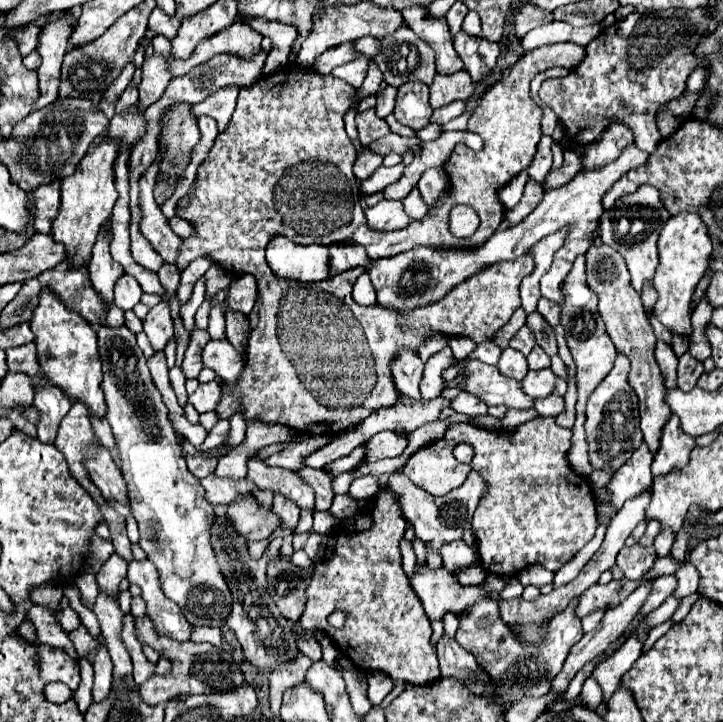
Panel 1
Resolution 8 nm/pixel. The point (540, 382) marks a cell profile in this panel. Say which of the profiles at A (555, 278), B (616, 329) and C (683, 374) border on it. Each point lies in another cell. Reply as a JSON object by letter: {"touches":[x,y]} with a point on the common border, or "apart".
{"A":"apart","B":"apart","C":"apart"}

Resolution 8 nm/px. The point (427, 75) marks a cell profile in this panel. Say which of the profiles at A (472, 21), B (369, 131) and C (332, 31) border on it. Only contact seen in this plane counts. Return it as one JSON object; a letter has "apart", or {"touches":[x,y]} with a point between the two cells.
{"A":"apart","B":"apart","C":{"touches":[393,33]}}

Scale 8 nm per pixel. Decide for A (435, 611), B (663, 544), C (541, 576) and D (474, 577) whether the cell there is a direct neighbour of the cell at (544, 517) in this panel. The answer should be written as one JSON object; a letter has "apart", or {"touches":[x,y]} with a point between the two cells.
{"A":{"touches":[499,574]},"B":"apart","C":{"touches":[535,563]},"D":{"touches":[483,567]}}

